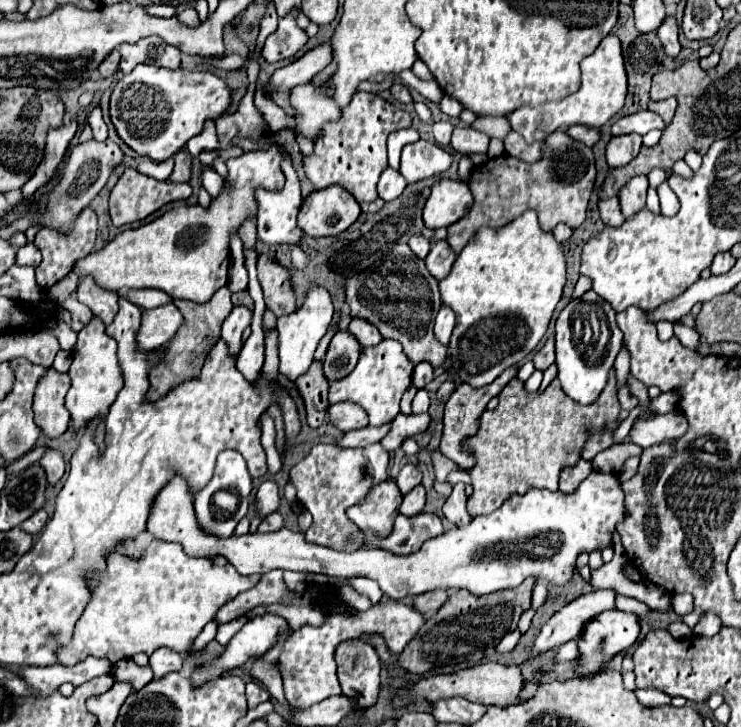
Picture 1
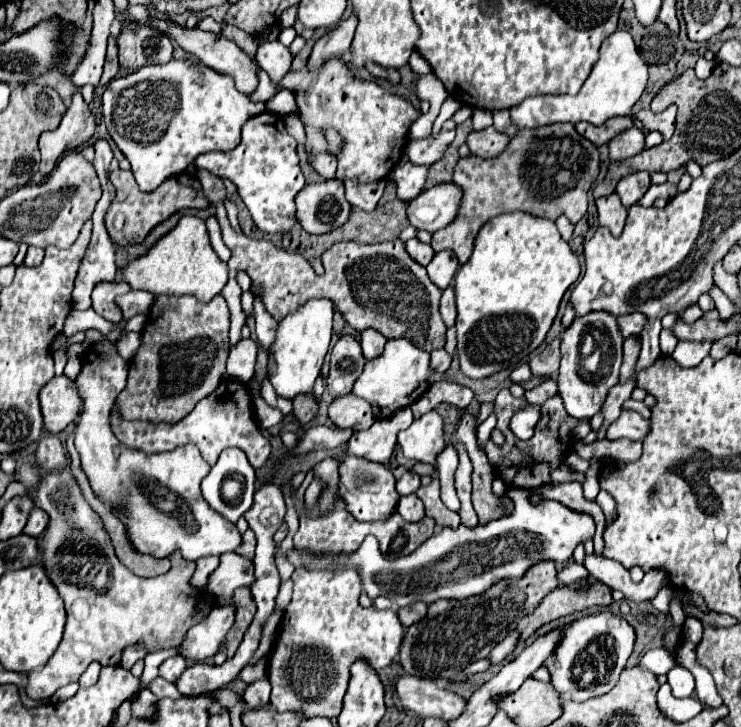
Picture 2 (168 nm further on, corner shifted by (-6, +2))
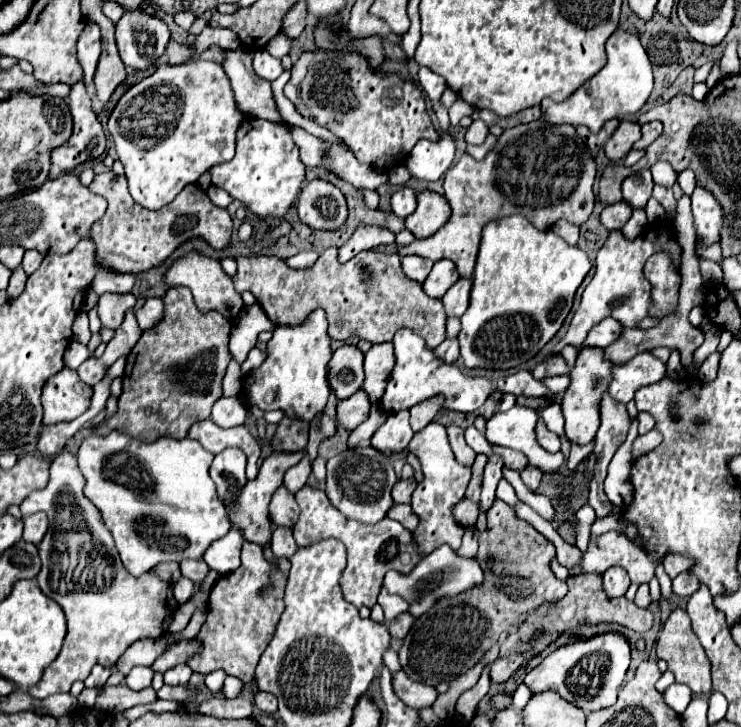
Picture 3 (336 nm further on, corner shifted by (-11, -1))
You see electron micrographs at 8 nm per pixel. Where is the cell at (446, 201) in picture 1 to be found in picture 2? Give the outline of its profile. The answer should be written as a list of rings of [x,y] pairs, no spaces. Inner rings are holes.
[[[443,182],[423,190],[415,200],[411,200],[407,216],[415,228],[437,232],[457,218],[461,198],[463,192],[457,184]]]

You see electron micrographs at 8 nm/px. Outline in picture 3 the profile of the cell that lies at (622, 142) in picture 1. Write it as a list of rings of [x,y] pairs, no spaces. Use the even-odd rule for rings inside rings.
[[[626,119],[620,121],[618,129],[612,133],[612,137],[604,145],[606,157],[610,161],[622,159],[638,139],[640,139],[640,125],[636,121],[626,121]]]

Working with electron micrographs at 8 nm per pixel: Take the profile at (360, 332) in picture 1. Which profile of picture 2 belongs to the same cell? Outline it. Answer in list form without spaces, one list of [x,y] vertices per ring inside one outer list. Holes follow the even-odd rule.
[[[367,328],[367,330],[363,330],[361,332],[361,346],[363,346],[363,356],[367,358],[367,360],[371,360],[371,358],[375,358],[375,356],[379,356],[379,352],[383,352],[383,346],[385,346],[385,338],[377,332],[377,330],[371,330],[371,328]]]

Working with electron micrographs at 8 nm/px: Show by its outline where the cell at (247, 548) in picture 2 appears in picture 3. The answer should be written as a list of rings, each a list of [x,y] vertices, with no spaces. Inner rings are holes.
[[[244,543],[242,565],[236,571],[222,575],[210,591],[206,605],[208,617],[196,637],[202,647],[188,659],[190,669],[202,675],[222,669],[226,675],[238,677],[244,685],[252,683],[256,663],[268,647],[286,607],[284,595],[287,579],[286,573],[264,559],[262,547],[256,547],[256,543]]]

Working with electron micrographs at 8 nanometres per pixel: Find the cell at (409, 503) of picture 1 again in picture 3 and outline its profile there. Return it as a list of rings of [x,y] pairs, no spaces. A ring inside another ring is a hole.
[[[392,505],[386,517],[402,523],[408,531],[414,531],[416,529],[416,523],[418,523],[416,515],[412,515],[412,507],[410,505]]]

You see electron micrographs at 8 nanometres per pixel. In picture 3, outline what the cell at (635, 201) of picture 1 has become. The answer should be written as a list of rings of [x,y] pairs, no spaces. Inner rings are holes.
[[[648,169],[634,173],[634,175],[626,177],[622,183],[624,201],[630,203],[634,209],[644,209],[648,199],[652,197],[652,187],[654,187],[654,181],[652,181],[652,175]]]

